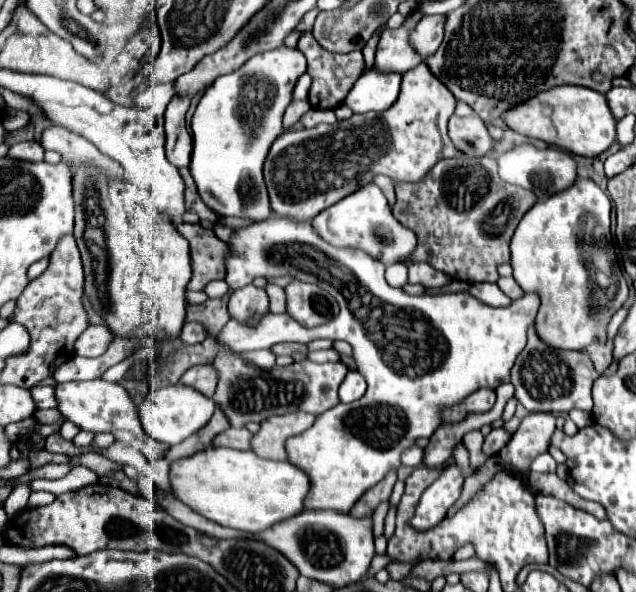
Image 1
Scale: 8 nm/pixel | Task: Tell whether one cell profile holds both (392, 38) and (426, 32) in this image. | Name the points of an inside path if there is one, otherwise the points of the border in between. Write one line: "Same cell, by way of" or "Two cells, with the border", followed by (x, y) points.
Two cells, with the border (424, 16), (417, 23), (416, 29), (410, 34), (410, 42), (412, 42), (413, 47), (424, 58)

